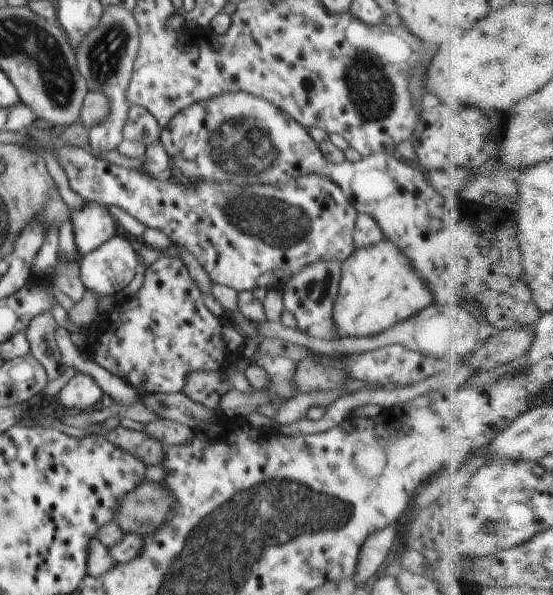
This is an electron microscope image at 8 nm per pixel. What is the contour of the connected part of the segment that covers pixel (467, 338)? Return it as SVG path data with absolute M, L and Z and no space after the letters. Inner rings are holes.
M435 303L430 304L424 310L420 310L415 316L410 317L404 322L397 323L391 329L387 329L383 333L372 337L345 337L336 340L324 340L315 337L310 337L300 330L295 330L286 327L280 320L278 321L264 321L260 325L250 323L248 319L242 316L240 311L232 313L226 311L226 317L229 318L235 326L241 327L245 338L258 339L259 345L264 337L279 338L283 342L294 343L306 347L325 359L332 357L332 355L347 356L358 353L369 353L375 349L386 347L386 345L402 345L409 349L414 349L415 352L426 351L428 349L436 348L448 354L456 354L464 352L479 342L479 335L481 333L481 321L472 315L464 306L444 306Z

